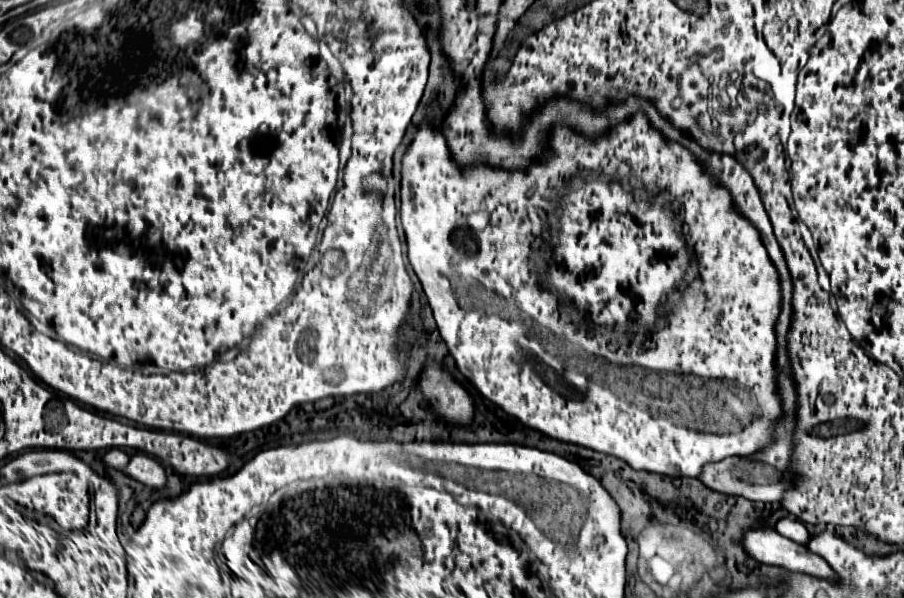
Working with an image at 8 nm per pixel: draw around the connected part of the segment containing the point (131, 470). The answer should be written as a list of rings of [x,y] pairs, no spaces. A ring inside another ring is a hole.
[[[134,454],[126,464],[126,474],[155,490],[166,484],[166,472],[162,464],[148,454]]]

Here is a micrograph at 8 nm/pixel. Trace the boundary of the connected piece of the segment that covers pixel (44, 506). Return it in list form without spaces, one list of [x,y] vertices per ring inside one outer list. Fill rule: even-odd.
[[[60,472],[60,474],[48,474],[48,476],[34,476],[30,480],[14,484],[12,500],[28,510],[34,510],[42,516],[52,518],[60,528],[66,528],[66,532],[74,532],[74,530],[86,528],[86,524],[88,524],[90,488],[92,487],[85,479],[74,476],[72,472]]]

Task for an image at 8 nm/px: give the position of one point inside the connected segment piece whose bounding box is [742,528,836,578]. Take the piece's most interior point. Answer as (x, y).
(767, 546)

